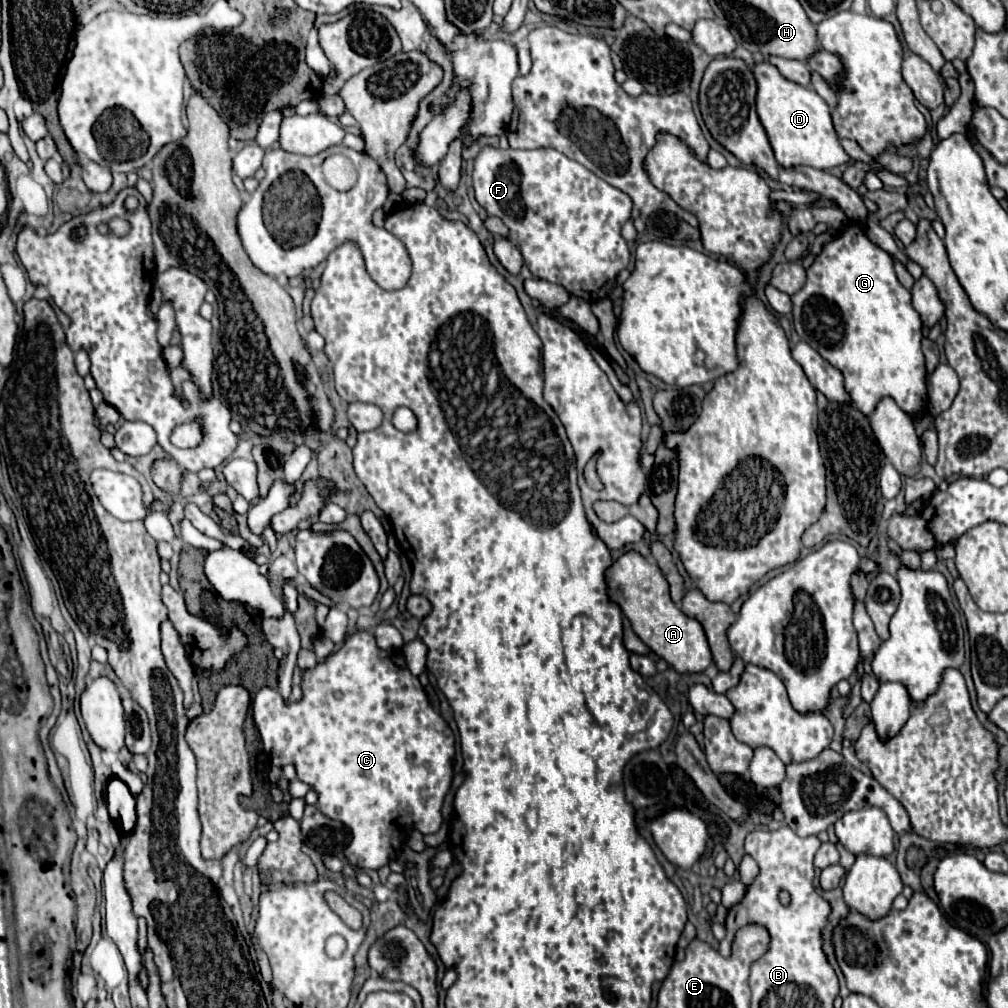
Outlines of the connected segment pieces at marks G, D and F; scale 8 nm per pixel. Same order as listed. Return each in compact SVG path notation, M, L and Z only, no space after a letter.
M849 224L835 240L825 244L823 252L807 270L805 286L793 294L791 300L793 326L797 334L843 372L845 390L849 392L857 410L861 410L865 416L871 416L877 402L889 396L909 416L927 412L927 370L925 356L921 352L921 318L911 304L911 292L903 288L895 276L891 256L873 244L857 224Z
M767 60L755 64L753 72L757 78L757 112L773 146L775 158L781 166L811 166L819 170L829 170L849 162L849 156L843 150L833 128L831 110L813 88L797 86L795 82L781 78L781 72Z
M483 146L473 162L473 188L477 202L487 214L497 216L509 228L527 268L535 278L561 284L569 294L585 298L589 304L611 294L619 270L629 264L629 246L621 236L621 226L631 218L631 198L597 178L579 162L553 148L515 150Z

